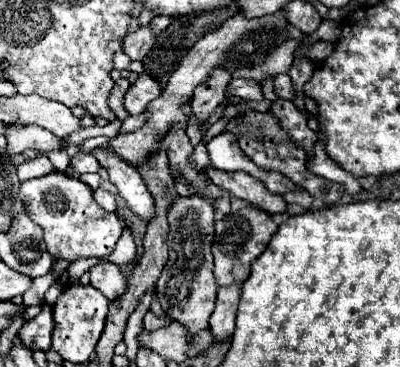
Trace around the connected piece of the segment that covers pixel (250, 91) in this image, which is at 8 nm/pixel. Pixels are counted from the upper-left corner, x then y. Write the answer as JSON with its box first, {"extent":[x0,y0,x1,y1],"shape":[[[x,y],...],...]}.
{"extent":[228,78,264,100],"shape":[[[250,78],[232,80],[232,84],[228,86],[228,90],[230,90],[230,94],[234,94],[238,98],[244,98],[244,100],[264,100],[260,82],[250,80]]]}

